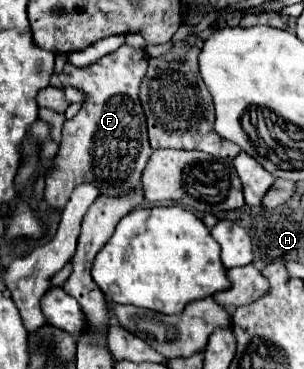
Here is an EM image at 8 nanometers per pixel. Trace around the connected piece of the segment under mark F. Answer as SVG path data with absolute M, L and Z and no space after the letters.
M121 45L117 51L101 57L99 61L95 61L87 67L75 67L71 63L65 63L63 71L59 73L59 81L63 83L63 87L71 85L71 87L81 89L87 99L85 99L83 107L79 109L79 113L71 121L65 121L63 141L61 141L59 153L55 157L55 167L49 173L49 177L45 179L45 201L53 209L63 211L73 187L77 187L81 183L93 183L105 195L123 195L141 183L143 169L149 161L149 155L153 153L153 149L147 141L147 123L145 123L145 113L143 113L141 101L139 101L139 87L147 73L147 61L149 61L149 57L145 51L133 49L129 45Z

